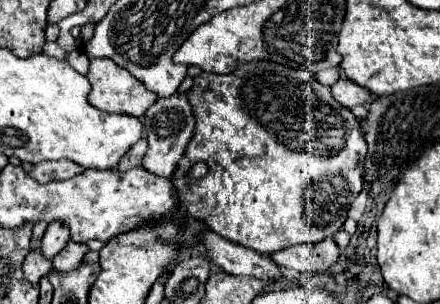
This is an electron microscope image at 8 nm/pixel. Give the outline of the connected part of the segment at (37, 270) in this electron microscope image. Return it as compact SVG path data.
M33 241L33 247L35 247L35 251L31 251L23 263L23 273L29 283L37 285L39 279L51 271L51 261L45 259L43 255L39 255L39 241Z

